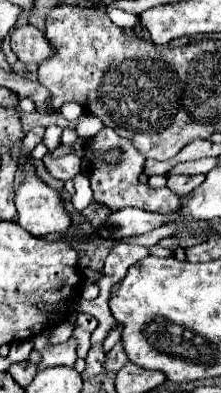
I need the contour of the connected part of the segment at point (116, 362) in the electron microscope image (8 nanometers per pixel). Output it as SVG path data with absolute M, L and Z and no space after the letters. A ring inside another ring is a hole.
M118 341L118 343L110 349L110 353L106 355L104 369L110 371L110 373L116 373L116 371L120 371L126 363L128 363L128 355L126 355L126 351L124 351L124 347L122 347L122 341Z

